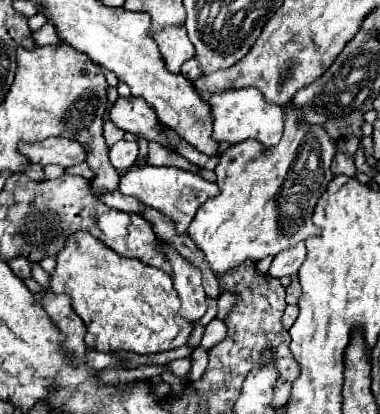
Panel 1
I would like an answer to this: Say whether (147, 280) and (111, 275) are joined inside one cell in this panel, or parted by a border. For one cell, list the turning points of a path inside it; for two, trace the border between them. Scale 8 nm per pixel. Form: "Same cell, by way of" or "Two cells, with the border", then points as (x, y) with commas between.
Same cell, by way of (128, 281)

